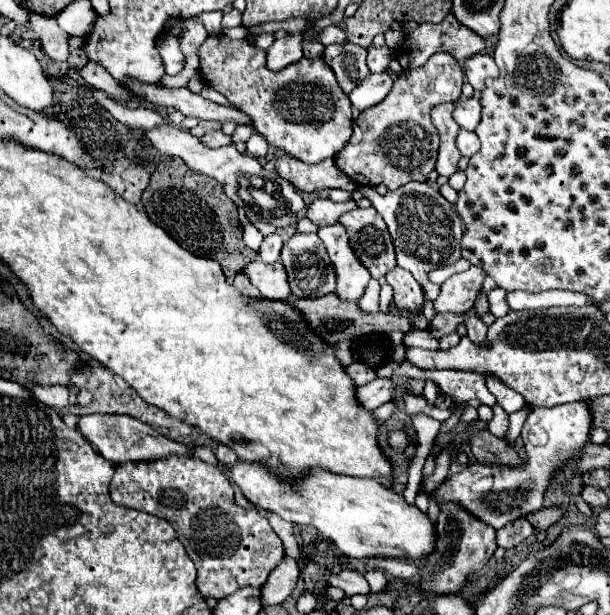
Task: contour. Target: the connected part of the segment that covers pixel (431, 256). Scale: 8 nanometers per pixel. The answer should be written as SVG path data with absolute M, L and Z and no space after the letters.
M406 184L398 190L387 191L384 196L376 194L371 186L358 185L357 190L382 214L388 232L396 246L398 266L412 272L412 276L424 286L430 300L436 300L440 286L428 280L428 272L438 266L454 264L460 260L460 238L462 238L462 220L454 210L454 204L444 200L432 184Z

